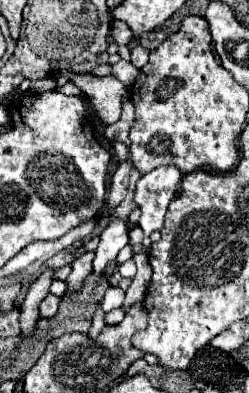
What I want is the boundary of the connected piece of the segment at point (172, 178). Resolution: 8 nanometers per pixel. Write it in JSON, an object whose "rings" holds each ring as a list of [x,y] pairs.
{"rings":[[[173,165],[157,167],[151,173],[143,175],[135,187],[135,203],[141,207],[141,229],[144,232],[143,252],[151,246],[150,235],[153,231],[161,231],[163,217],[171,203],[171,197],[177,195],[181,185],[181,171]]]}

